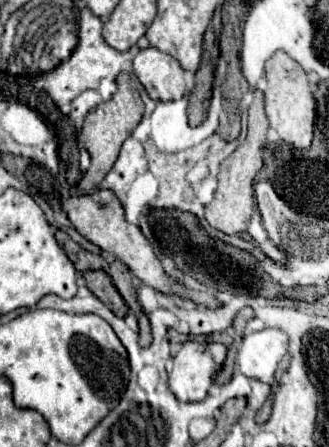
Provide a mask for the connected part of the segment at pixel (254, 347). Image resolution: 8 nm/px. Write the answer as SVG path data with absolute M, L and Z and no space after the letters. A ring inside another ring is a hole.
M266 328L244 336L238 348L240 372L248 378L256 378L272 384L274 372L282 356L288 352L288 336L282 330Z

